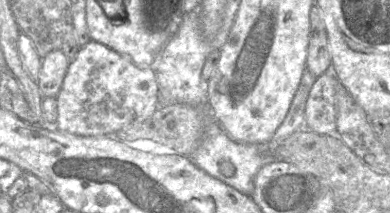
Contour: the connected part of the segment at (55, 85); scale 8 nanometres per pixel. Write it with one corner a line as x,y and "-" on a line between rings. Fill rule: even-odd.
53,50
41,59
38,87
42,98
57,97
68,65
69,61
59,50

